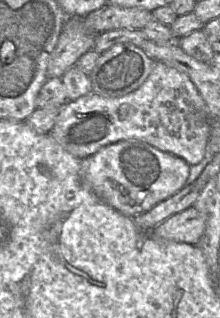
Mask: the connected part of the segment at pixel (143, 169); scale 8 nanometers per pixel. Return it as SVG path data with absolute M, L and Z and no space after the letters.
M121 140L82 159L82 180L102 201L128 217L146 213L185 186L190 165L139 140Z

